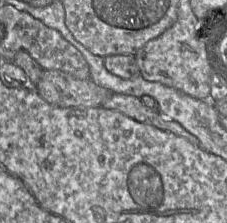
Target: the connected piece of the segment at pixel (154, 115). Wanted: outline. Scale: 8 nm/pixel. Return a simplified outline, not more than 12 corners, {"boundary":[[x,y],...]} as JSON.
{"boundary":[[113,93],[101,107],[118,110],[200,146],[179,122],[165,119],[138,97]]}

